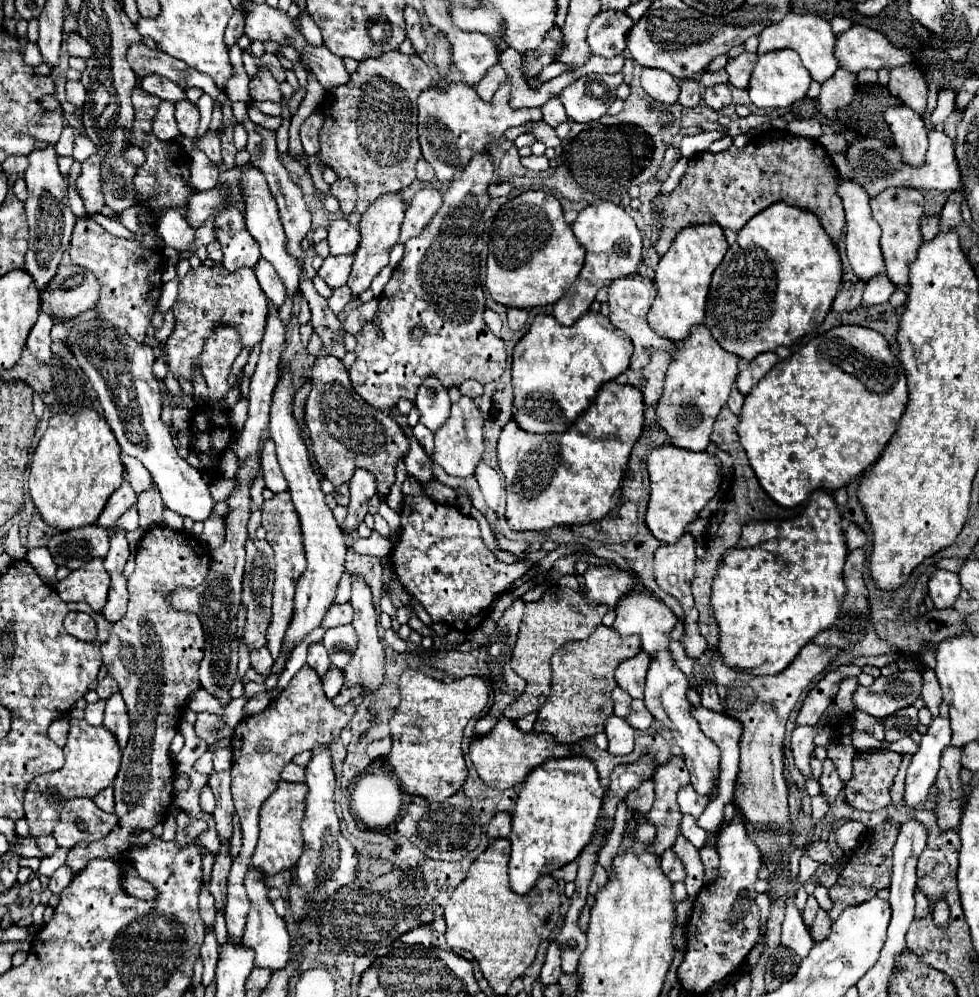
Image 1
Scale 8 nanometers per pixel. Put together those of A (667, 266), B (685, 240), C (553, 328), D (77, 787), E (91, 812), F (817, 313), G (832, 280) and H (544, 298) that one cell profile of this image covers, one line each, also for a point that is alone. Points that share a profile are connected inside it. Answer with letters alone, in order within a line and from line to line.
A B
C
D
E
F G
H

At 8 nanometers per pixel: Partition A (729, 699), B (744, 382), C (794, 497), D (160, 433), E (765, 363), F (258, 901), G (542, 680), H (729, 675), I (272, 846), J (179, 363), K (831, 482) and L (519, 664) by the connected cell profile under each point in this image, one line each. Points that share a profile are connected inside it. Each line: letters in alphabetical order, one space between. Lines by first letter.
A H
B E
C K
D
F
G L
I
J

